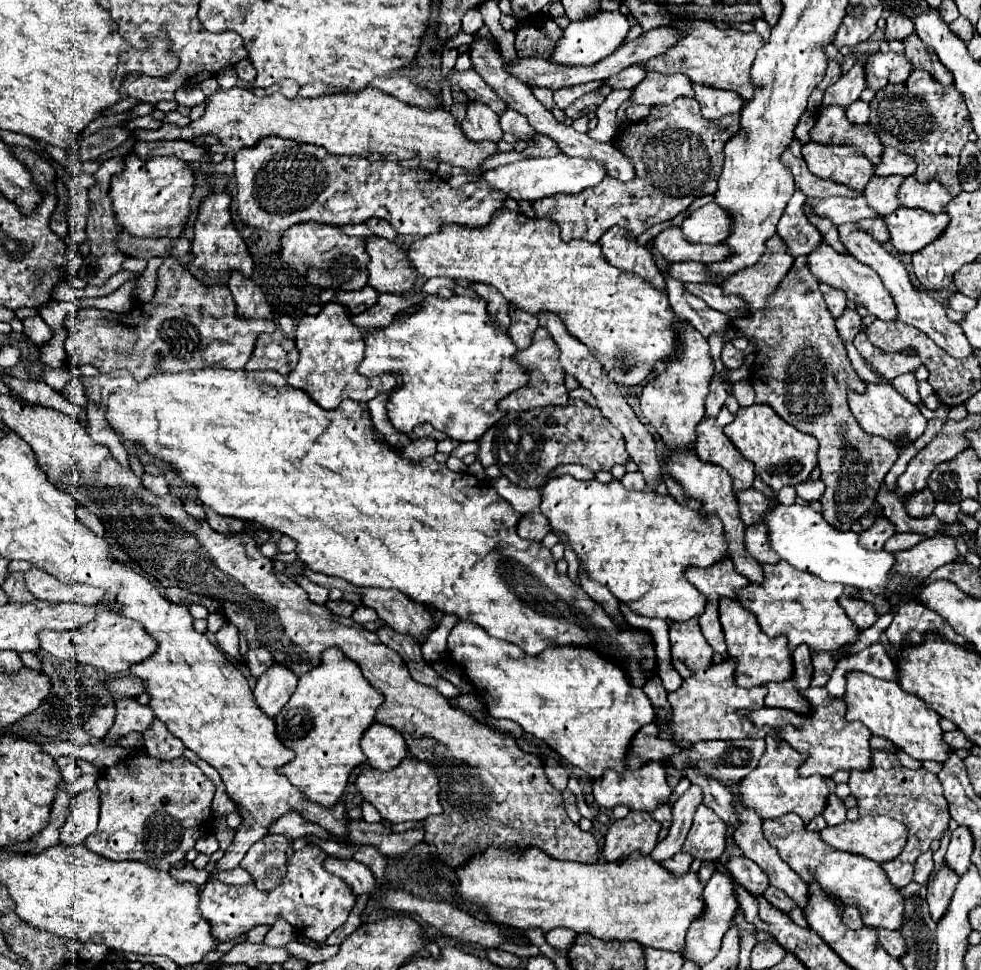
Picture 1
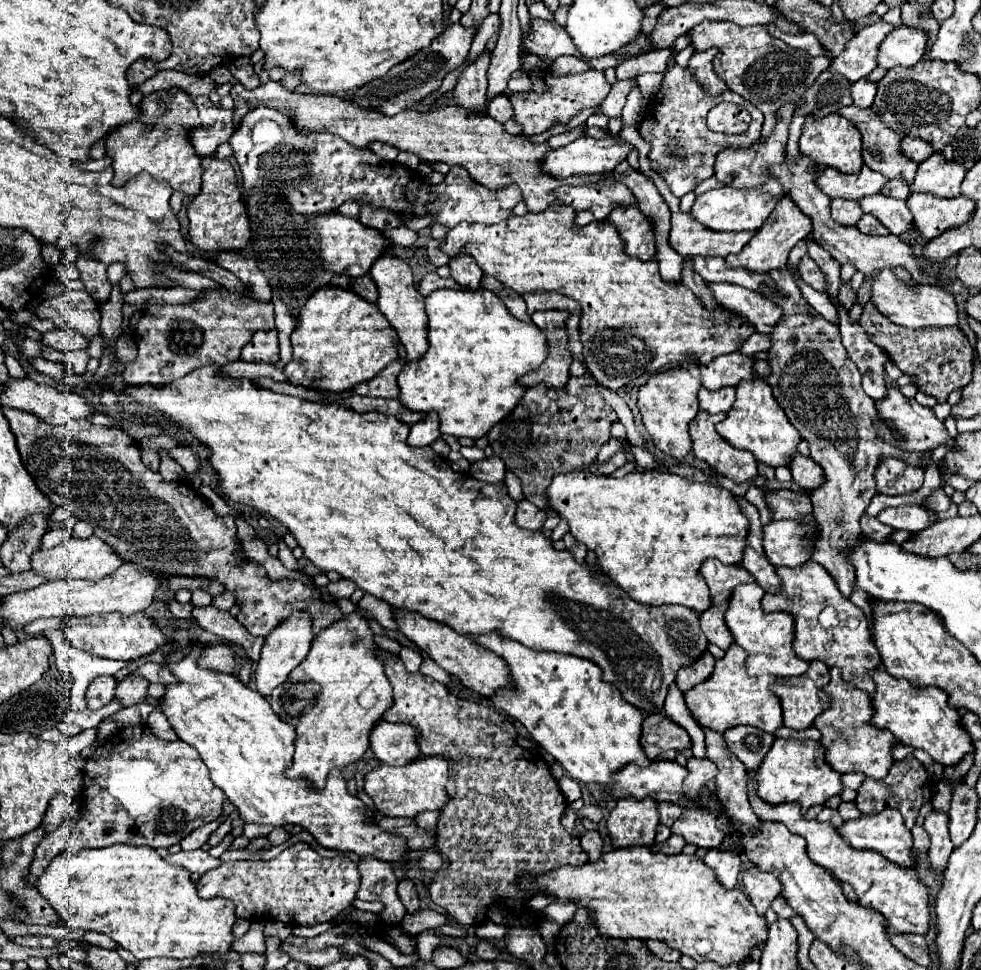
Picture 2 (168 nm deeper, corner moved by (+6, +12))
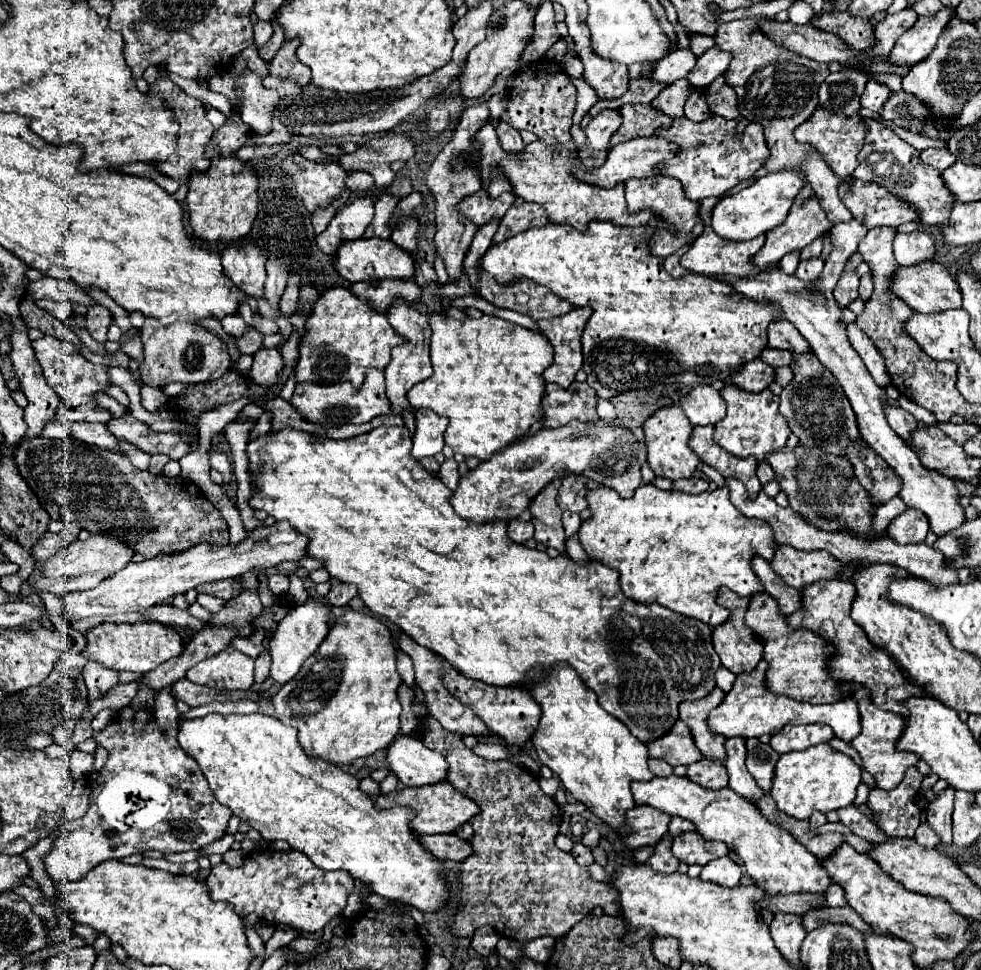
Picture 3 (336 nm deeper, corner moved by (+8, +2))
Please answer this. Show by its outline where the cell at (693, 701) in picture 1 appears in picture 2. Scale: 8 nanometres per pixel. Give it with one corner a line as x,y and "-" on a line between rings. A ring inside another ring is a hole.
731,644
725,656
717,660
711,678
705,680
703,684
697,684
693,690
685,692
685,704
701,726
711,728
715,732
725,732
729,728
749,724
771,734
783,726
781,702
771,690
773,684
783,680
771,674
763,674
759,678
747,676
747,668
743,668
745,658
747,658
747,652
743,652
739,644

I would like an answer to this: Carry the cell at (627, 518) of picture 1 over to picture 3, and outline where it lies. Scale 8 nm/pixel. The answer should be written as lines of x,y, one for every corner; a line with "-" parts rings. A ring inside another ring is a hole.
643,484
631,498
621,498
613,488
599,486
587,490
585,498
591,518
581,524
579,542
589,558
619,572
619,584
627,598
647,606
661,604
717,626
729,616
729,610
715,602
723,584
741,596
763,592
749,562
755,554
771,560
775,546
771,526
765,520
743,516
729,502
729,488
691,496

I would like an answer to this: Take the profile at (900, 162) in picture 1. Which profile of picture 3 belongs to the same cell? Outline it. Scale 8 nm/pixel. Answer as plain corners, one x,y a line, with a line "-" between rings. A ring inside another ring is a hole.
927,148
919,156
921,156
923,164
927,164
931,168
937,168
937,170
945,170
955,162
953,154
949,154
947,148

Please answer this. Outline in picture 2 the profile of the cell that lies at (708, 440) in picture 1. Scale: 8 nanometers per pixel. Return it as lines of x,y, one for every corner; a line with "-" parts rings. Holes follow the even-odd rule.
699,412
689,424
689,436
693,440
693,452
699,460
705,460
711,468
725,474
737,484
757,478
757,460
747,450
737,450
727,444
717,432
715,424
725,420
725,414

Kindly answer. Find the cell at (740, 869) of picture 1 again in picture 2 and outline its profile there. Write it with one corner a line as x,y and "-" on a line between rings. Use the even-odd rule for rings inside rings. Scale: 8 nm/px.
749,864
747,870
743,872
743,884
759,916
763,916
765,910
771,906
771,902
781,894
779,880
769,872
761,872
753,864

